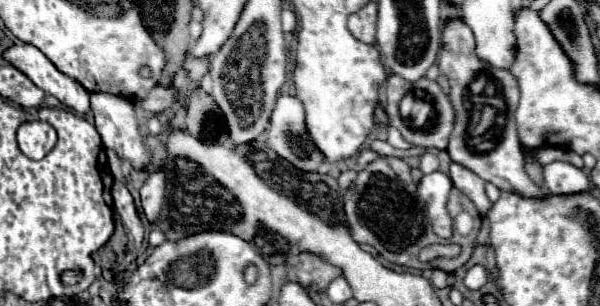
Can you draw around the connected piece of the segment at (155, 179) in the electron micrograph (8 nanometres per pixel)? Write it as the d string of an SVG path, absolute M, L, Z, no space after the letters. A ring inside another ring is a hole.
M163 171L149 173L145 185L141 187L141 207L149 223L157 223L165 199L165 177Z

